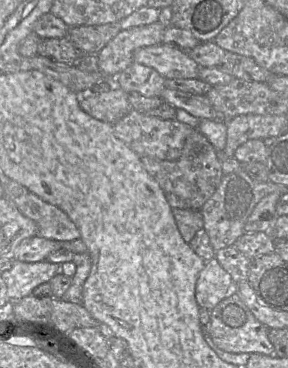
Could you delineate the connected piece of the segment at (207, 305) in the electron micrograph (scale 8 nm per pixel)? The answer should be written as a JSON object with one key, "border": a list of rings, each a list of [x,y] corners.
{"border":[[[214,257],[206,262],[200,272],[195,288],[195,298],[200,308],[211,311],[227,297],[228,290],[235,282]]]}

